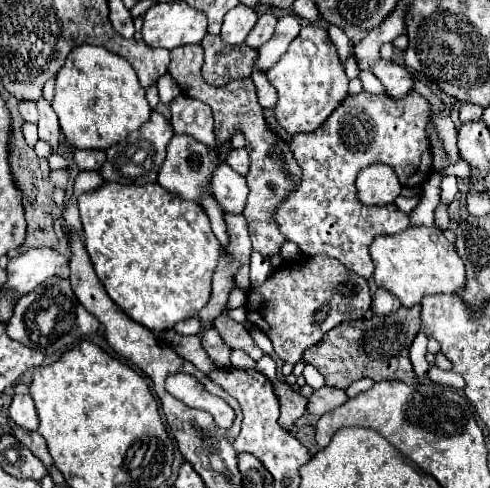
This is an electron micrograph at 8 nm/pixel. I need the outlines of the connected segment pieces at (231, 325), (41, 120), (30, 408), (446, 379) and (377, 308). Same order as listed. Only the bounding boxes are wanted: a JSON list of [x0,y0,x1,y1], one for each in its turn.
[[214,315,264,361],[38,97,60,151],[10,395,38,431],[430,365,464,389],[372,289,400,315]]

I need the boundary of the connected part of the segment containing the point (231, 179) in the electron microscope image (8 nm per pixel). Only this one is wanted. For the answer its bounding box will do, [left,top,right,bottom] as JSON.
[210,161,248,213]

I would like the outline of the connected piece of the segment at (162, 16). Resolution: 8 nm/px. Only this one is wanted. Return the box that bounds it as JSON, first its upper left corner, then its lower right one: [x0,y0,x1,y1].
[142,1,206,49]

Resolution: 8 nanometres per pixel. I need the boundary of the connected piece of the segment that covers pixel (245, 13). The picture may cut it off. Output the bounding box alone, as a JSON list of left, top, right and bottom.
[220,5,258,45]

